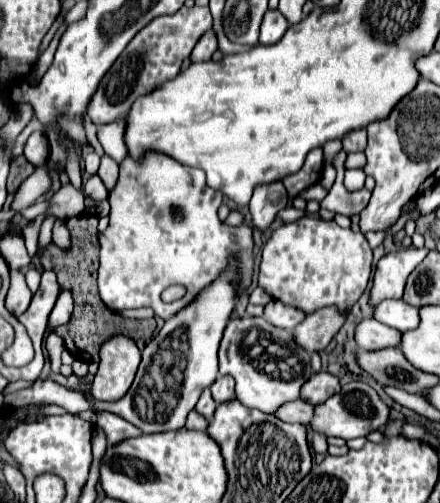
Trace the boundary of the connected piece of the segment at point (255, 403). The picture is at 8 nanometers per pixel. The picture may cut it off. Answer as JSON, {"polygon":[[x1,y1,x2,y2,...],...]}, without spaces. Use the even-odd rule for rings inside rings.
{"polygon":[[236,317,230,319,220,343,220,373,222,375,232,375,236,379,236,397,250,409,260,409,264,413,276,413,276,409,280,409,280,405,288,403,288,401,296,401,300,399,300,389,304,385,304,381,308,381,308,377,312,375,310,369,310,355,300,349,292,337,290,331,284,329,276,329,272,327,268,321,264,321,264,317],[278,359,278,377,270,375,270,363,276,363],[282,369,286,369,286,377,280,377]]}

